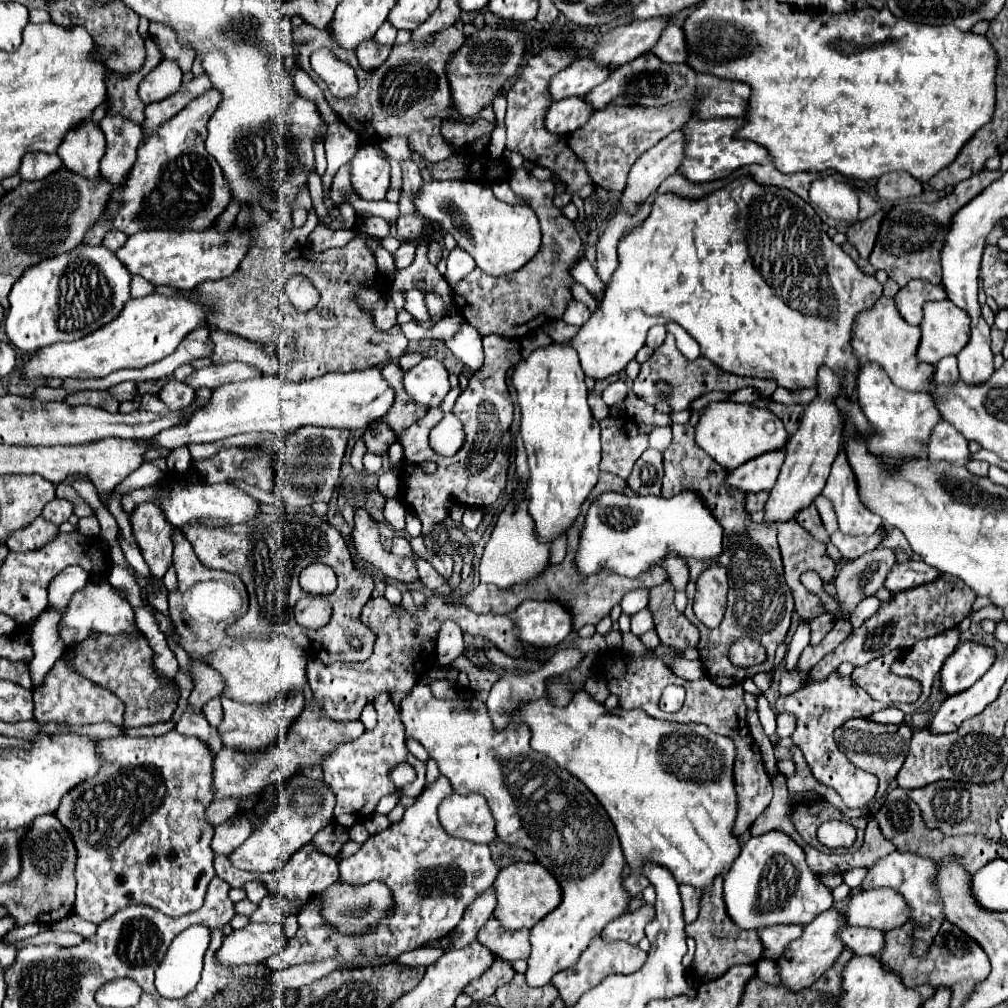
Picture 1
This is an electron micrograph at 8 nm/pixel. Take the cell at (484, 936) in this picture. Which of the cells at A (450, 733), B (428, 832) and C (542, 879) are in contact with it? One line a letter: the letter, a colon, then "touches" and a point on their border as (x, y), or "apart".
A: touches (530, 944)
B: apart
C: touches (506, 929)

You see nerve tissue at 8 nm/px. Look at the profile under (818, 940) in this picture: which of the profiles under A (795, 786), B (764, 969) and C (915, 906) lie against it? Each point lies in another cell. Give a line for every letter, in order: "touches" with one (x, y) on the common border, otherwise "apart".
A: apart
B: touches (776, 972)
C: apart

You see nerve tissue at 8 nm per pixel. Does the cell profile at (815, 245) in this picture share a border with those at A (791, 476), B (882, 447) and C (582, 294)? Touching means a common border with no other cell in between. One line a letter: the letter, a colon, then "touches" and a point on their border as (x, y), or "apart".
A: touches (833, 372)
B: touches (856, 381)
C: touches (596, 308)

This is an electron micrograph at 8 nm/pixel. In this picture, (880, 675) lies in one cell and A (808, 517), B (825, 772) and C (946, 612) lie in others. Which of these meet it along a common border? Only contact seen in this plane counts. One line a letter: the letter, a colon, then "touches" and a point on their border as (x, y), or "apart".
A: apart
B: touches (866, 692)
C: touches (863, 664)

